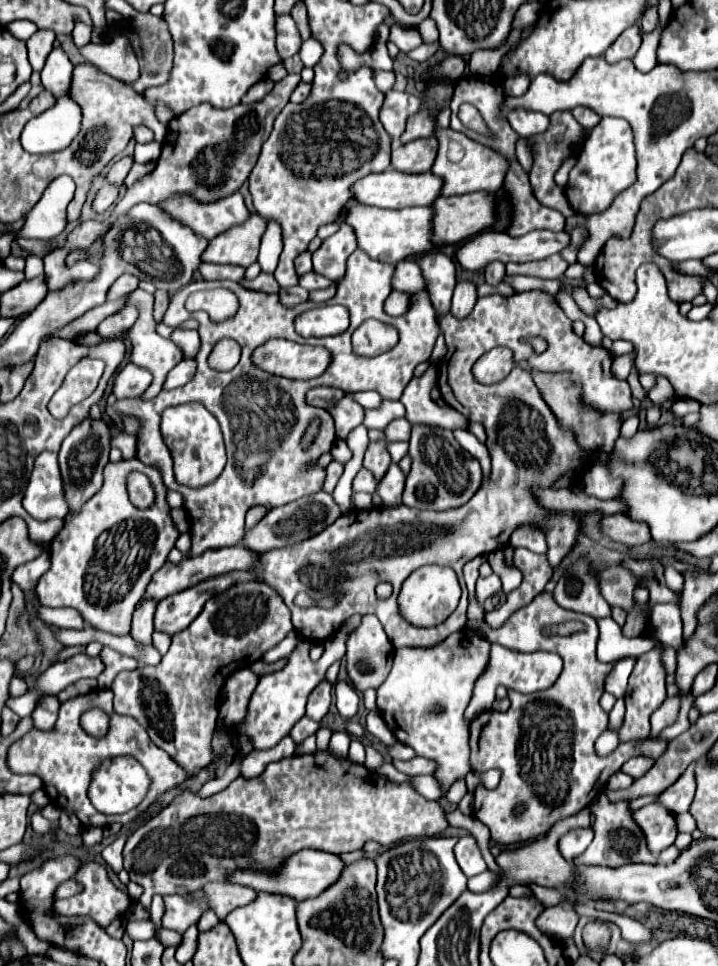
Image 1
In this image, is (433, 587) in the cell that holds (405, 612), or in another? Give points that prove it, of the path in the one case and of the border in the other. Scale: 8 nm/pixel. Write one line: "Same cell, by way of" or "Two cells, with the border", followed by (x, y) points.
Same cell, by way of (418, 599)

